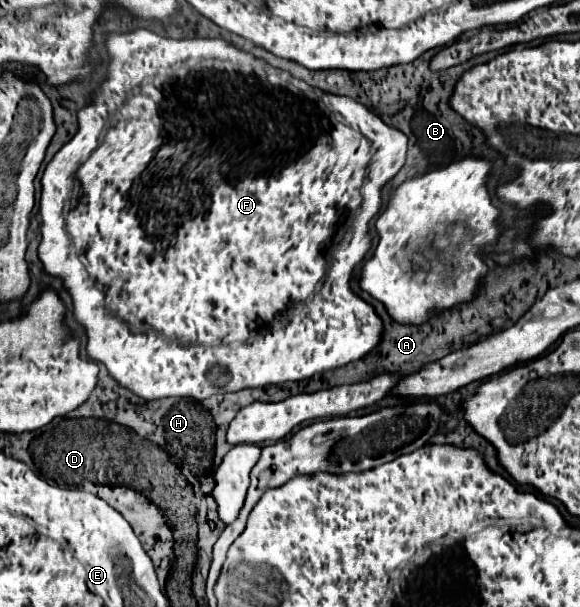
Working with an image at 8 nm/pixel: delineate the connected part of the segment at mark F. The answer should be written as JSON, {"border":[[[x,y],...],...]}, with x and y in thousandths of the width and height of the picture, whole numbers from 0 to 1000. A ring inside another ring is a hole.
{"border":[[[229,48],[219,54],[184,54],[181,77],[188,87],[184,127],[164,150],[157,170],[136,180],[136,209],[129,226],[122,226],[122,232],[116,232],[81,272],[71,295],[74,315],[67,344],[67,427],[78,446],[88,456],[102,456],[122,486],[126,526],[147,542],[150,552],[150,585],[160,595],[178,598],[209,638],[243,657],[264,661],[284,654],[322,654],[350,661],[374,647],[388,651],[416,641],[533,624],[547,614],[595,605],[598,598],[640,582],[640,575],[647,575],[647,568],[660,558],[660,532],[647,509],[609,483],[605,456],[640,407],[636,364],[657,344],[657,311],[698,272],[702,222],[660,203],[643,183],[612,163],[571,157],[550,143],[536,143],[519,130],[509,130],[502,120],[474,114],[453,97],[412,84],[384,64],[295,64],[257,48]],[[381,572],[398,575],[391,591],[374,588],[381,585]]]}

